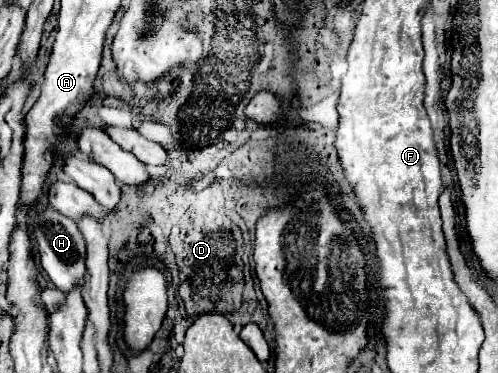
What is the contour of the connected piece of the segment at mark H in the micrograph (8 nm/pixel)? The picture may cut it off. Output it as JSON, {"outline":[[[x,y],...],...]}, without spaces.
{"outline":[[[46,210],[34,220],[34,236],[38,242],[38,252],[42,260],[42,268],[54,282],[54,286],[68,294],[74,288],[84,286],[84,274],[86,274],[86,242],[82,238],[82,232],[74,220],[68,220],[66,216],[60,216],[54,210]]]}

